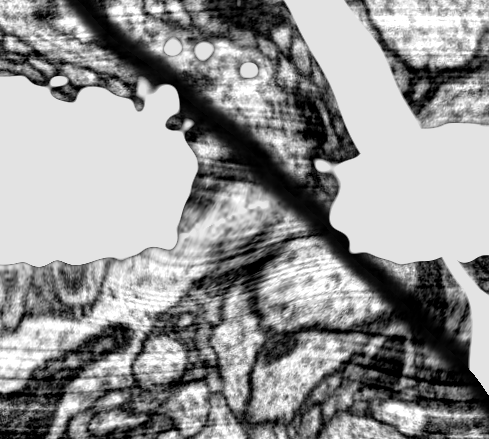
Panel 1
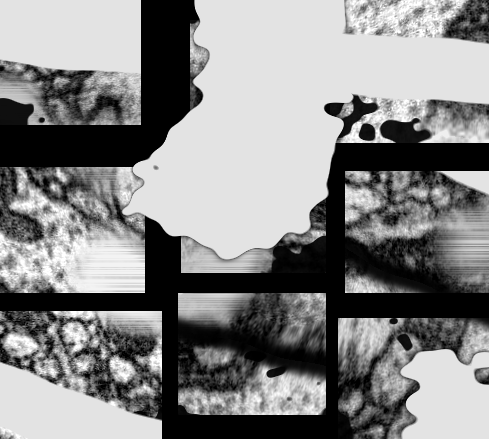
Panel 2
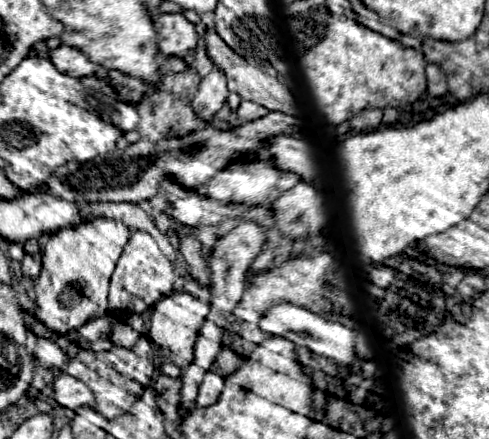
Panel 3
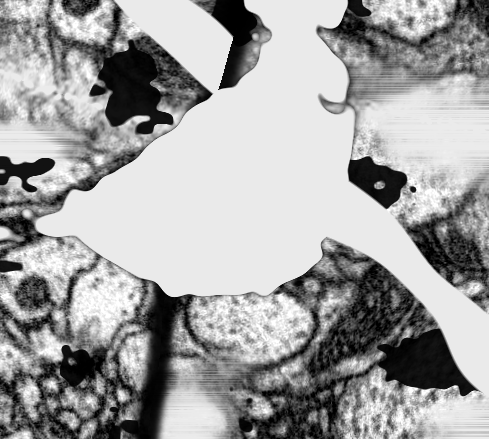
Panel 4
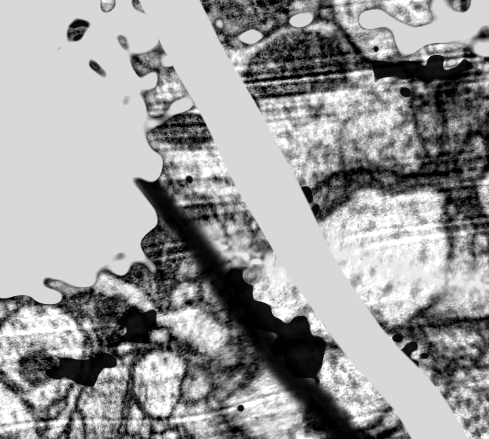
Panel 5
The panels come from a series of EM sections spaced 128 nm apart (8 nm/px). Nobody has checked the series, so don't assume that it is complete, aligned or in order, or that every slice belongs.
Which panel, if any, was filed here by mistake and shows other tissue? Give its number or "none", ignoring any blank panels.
none

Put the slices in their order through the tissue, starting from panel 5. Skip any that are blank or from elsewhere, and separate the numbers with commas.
5, 3, 4, 2, 1

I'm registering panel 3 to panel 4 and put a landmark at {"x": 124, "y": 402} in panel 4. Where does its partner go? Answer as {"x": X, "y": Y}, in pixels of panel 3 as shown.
{"x": 163, "y": 381}

